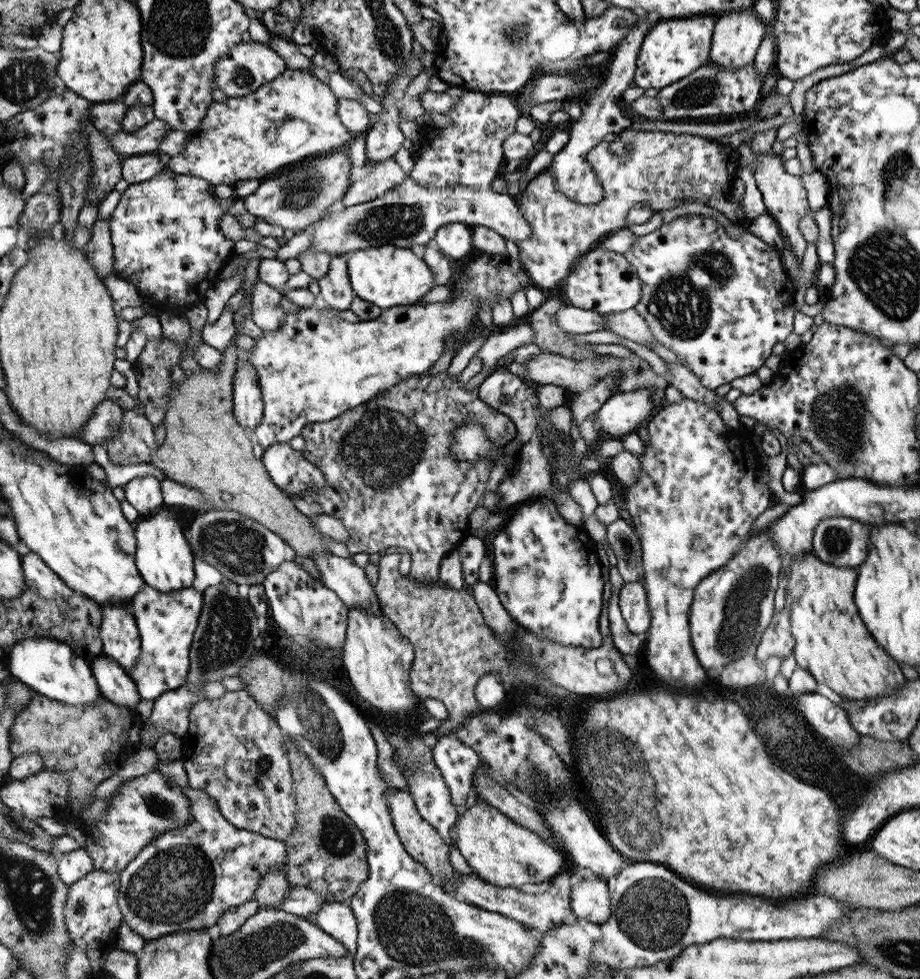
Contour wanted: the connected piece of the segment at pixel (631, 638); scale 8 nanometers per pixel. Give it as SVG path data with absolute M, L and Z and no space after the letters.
M620 590L614 591L608 601L606 614L609 616L611 640L620 654L638 654L643 637L632 633L620 612Z

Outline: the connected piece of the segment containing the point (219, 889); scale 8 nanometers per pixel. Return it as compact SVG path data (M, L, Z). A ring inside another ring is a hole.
M183 737L178 738L183 746L183 755L178 755L176 759L158 760L153 771L164 774L170 783L178 784L182 788L190 802L190 823L162 833L146 846L124 871L119 872L122 876L122 913L126 916L123 922L146 942L176 932L209 929L217 924L230 908L253 900L257 894L258 883L262 883L262 877L270 869L276 867L287 870L288 852L285 841L262 836L262 833L248 829L239 829L222 815L214 797L210 797L202 789L194 789L188 785L184 764L184 750L187 745Z

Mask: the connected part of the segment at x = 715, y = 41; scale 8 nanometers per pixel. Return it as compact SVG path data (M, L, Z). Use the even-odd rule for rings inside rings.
M753 9L722 14L717 17L708 61L726 69L750 64L766 34L766 27Z

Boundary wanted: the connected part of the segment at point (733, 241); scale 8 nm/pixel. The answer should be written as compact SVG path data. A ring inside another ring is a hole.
M685 214L681 217L678 217L668 224L659 223L658 230L646 234L646 236L636 236L632 247L630 247L623 255L626 257L626 260L633 266L635 269L638 278L641 280L641 299L640 302L634 307L634 310L648 323L650 326L650 332L652 336L660 342L660 345L665 346L668 351L674 352L674 354L680 356L681 360L684 360L686 366L698 377L700 384L708 390L712 390L716 394L716 399L714 402L720 406L720 414L722 419L725 421L725 424L731 426L731 428L738 428L740 426L740 416L741 414L736 410L734 404L728 402L724 395L720 396L716 393L716 388L722 386L722 384L728 384L732 380L737 378L742 378L743 376L755 373L760 366L764 366L764 362L770 358L772 354L772 348L778 342L784 342L788 335L794 330L794 314L797 313L797 310L794 309L794 294L796 294L796 283L792 282L788 271L784 269L782 265L782 257L780 256L780 250L776 247L768 245L766 242L762 241L758 236L754 235L749 230L749 221L747 218L737 225L742 230L738 238L728 236L724 226L718 224L713 218L703 218L701 215ZM714 256L722 256L724 264L728 264L730 260L730 266L728 266L728 272L726 272L726 278L718 276L716 270L710 266L710 261L714 259Z

